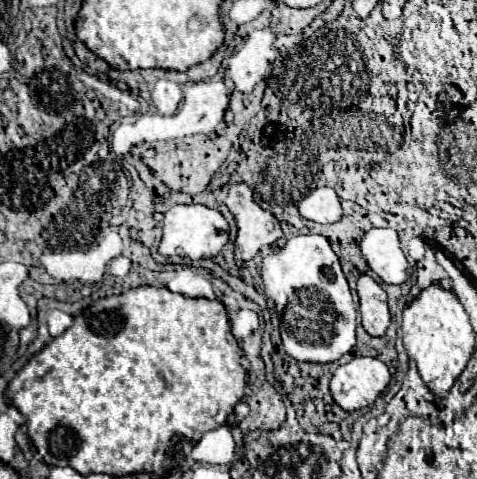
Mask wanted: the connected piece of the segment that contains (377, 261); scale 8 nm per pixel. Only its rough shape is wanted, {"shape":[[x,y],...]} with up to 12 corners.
{"shape":[[393,229],[363,235],[361,253],[385,283],[409,279]]}

